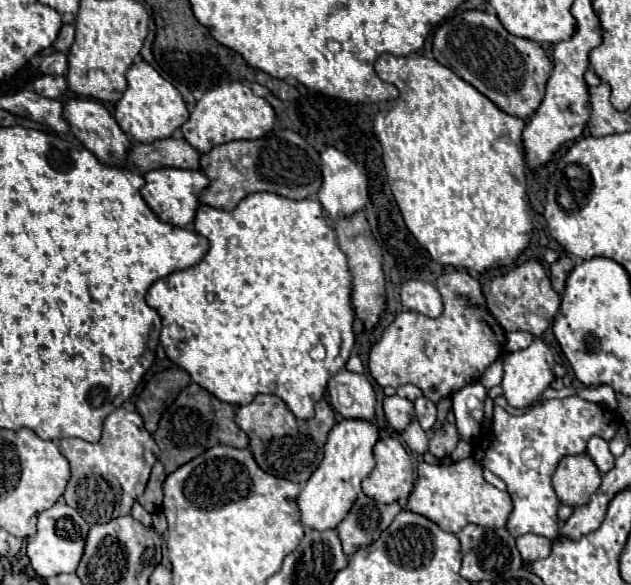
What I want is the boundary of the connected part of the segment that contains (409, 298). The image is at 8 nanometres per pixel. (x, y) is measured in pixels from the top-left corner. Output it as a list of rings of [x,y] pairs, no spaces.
[[[410,280],[402,286],[402,304],[408,310],[420,312],[428,318],[438,318],[444,310],[442,306],[442,296],[440,292],[430,284],[422,280]]]

